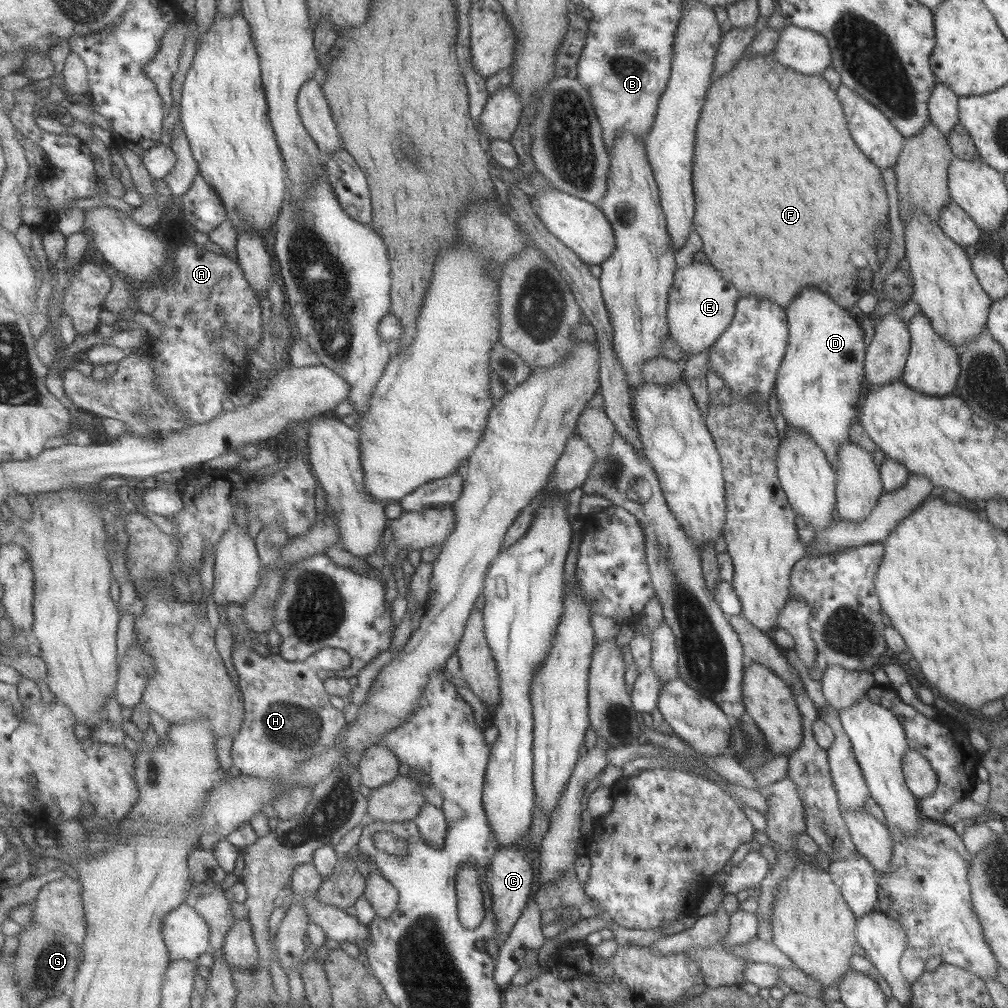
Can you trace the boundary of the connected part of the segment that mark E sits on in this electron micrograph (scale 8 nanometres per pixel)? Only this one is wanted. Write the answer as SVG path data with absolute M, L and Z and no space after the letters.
M692 261L678 267L668 298L669 336L679 352L688 356L704 352L724 334L736 314L740 293L731 282L724 280L711 263Z

